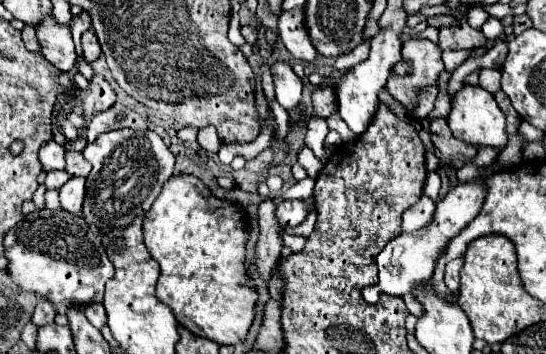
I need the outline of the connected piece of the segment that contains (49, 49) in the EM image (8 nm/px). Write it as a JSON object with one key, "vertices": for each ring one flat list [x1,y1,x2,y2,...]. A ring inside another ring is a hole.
{"vertices":[[53,17,43,21,37,29,37,39,41,43,41,53,57,65,61,71,71,71,75,65,75,45,71,37,71,29,63,23,57,23]]}

